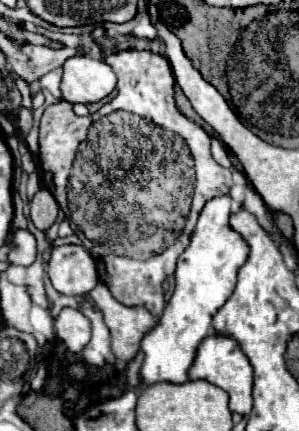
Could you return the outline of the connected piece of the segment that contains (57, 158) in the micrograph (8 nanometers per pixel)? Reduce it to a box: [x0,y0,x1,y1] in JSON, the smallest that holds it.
[40,101,92,211]

